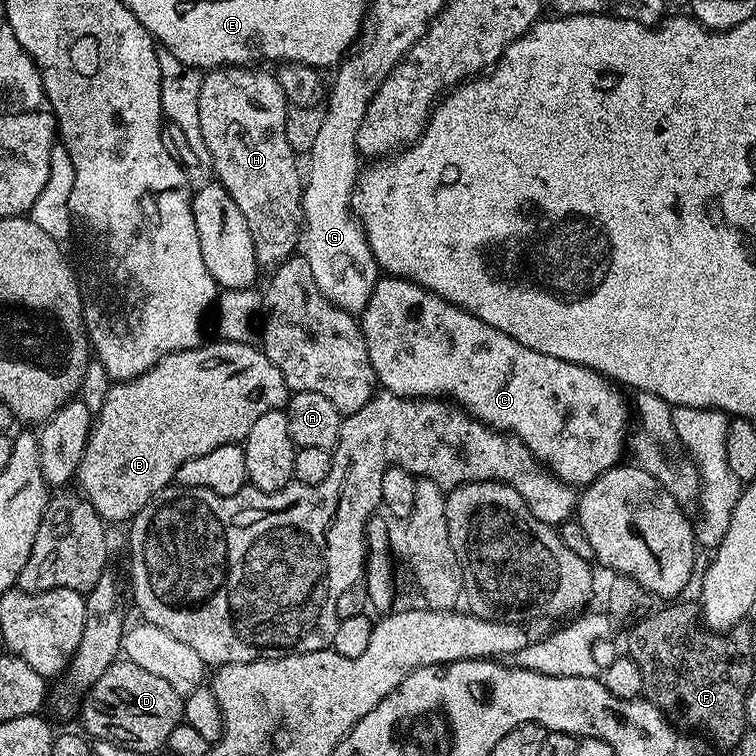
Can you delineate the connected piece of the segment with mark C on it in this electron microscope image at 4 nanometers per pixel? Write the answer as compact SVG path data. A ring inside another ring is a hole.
M391 274L381 275L374 286L374 294L370 294L370 302L366 302L366 310L359 317L360 328L364 331L366 350L370 354L370 362L374 366L379 387L386 392L393 392L399 396L413 398L443 398L464 409L475 420L481 420L489 428L497 432L506 432L510 436L517 436L524 445L538 458L541 464L549 468L564 484L573 486L587 486L593 484L606 470L617 467L626 452L626 441L630 436L630 404L624 401L625 393L607 376L574 362L566 362L562 358L550 358L550 354L538 354L538 350L530 350L530 346L522 346L510 334L502 334L494 326L482 322L482 318L474 318L472 312L462 310L457 304L451 304L435 296L430 290L418 286L414 280L403 280L401 276Z

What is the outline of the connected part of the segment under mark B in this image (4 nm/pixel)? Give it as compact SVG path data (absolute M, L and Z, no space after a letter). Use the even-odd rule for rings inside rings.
M223 338L217 341L217 344L204 342L199 348L171 352L133 380L113 383L110 394L106 394L102 410L95 413L74 480L80 483L79 491L84 499L90 501L109 525L131 521L175 481L182 462L210 454L210 450L218 450L218 446L240 444L262 414L279 412L287 405L290 389L278 366L266 358L263 350L252 342L239 344Z

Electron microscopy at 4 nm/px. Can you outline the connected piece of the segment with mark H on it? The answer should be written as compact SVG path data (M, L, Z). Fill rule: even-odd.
M225 66L223 68L218 68L212 71L209 71L207 75L205 75L201 82L201 93L198 97L198 113L199 113L199 125L202 128L202 137L203 141L206 144L206 147L210 154L212 155L210 161L210 168L213 168L216 171L215 179L218 183L226 189L226 191L230 194L230 198L234 198L234 202L238 202L238 210L242 210L242 214L246 214L246 222L250 226L250 234L254 238L254 246L256 247L256 261L262 266L268 266L268 264L272 264L271 266L279 266L284 263L285 260L288 259L289 256L293 255L297 251L298 241L302 236L302 229L304 226L304 211L302 210L302 206L300 205L300 193L302 191L302 168L296 165L296 160L298 160L297 153L292 151L292 147L290 146L290 142L286 142L286 118L288 117L288 109L290 107L287 98L283 94L282 86L279 85L277 77L273 75L272 72L256 72L260 70L253 70L248 66Z

